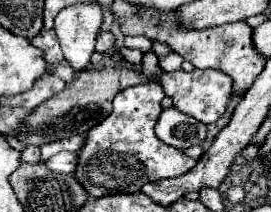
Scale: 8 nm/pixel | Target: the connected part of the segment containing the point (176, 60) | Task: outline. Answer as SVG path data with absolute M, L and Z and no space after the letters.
M170 52L168 56L159 57L159 65L168 72L168 70L178 70L180 64L184 62L184 58L180 58L176 52Z

